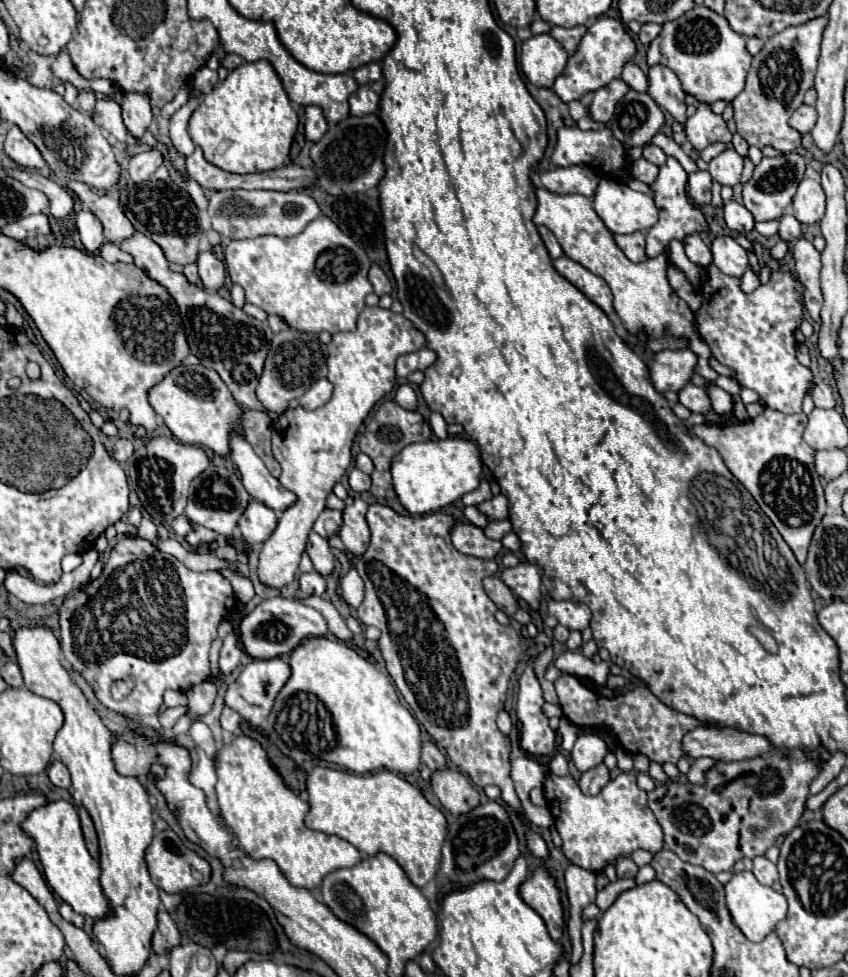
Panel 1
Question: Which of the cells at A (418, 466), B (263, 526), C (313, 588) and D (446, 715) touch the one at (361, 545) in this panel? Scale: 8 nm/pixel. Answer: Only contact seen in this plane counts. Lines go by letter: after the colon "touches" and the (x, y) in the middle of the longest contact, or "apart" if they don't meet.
A: apart
B: apart
C: apart
D: touches (369, 532)

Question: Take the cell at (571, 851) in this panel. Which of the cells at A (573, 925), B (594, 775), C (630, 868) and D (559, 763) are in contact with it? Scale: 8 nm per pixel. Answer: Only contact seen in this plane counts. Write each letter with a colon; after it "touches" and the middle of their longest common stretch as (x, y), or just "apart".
A: touches (583, 868)
B: touches (598, 792)
C: touches (619, 857)
D: touches (556, 774)

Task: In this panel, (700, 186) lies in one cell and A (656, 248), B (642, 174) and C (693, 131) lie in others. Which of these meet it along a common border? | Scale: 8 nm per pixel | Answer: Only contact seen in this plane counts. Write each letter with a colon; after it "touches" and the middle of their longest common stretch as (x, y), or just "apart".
A: touches (689, 195)
B: apart
C: apart

